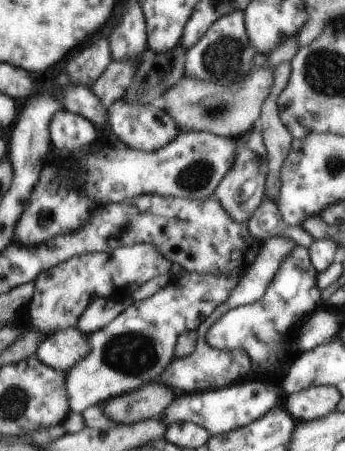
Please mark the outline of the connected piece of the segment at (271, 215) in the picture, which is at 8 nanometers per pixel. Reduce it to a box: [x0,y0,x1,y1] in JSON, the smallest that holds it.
[247,196,314,249]

